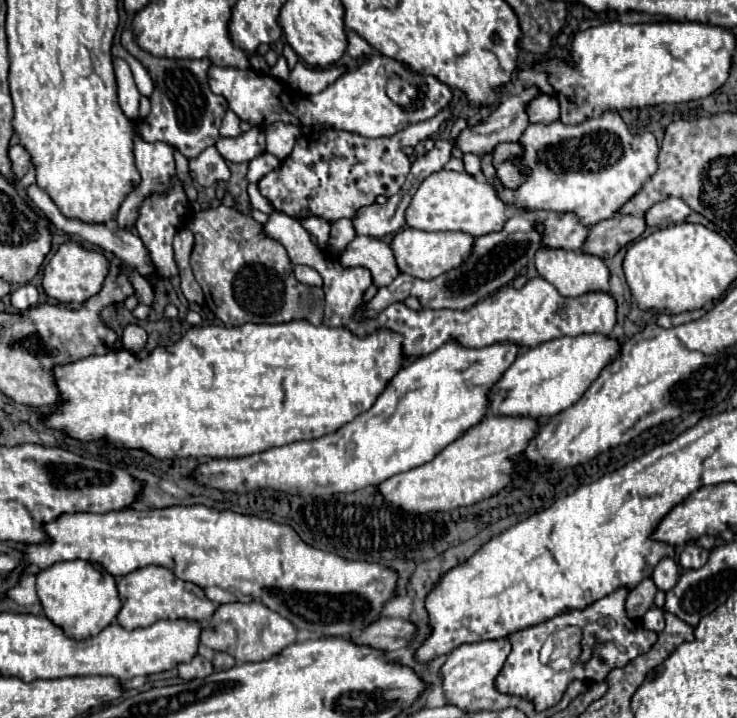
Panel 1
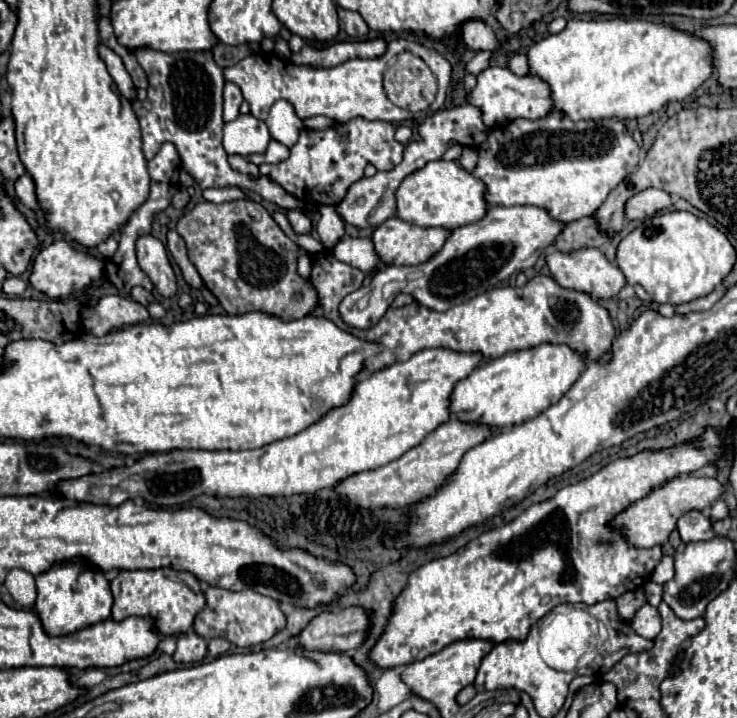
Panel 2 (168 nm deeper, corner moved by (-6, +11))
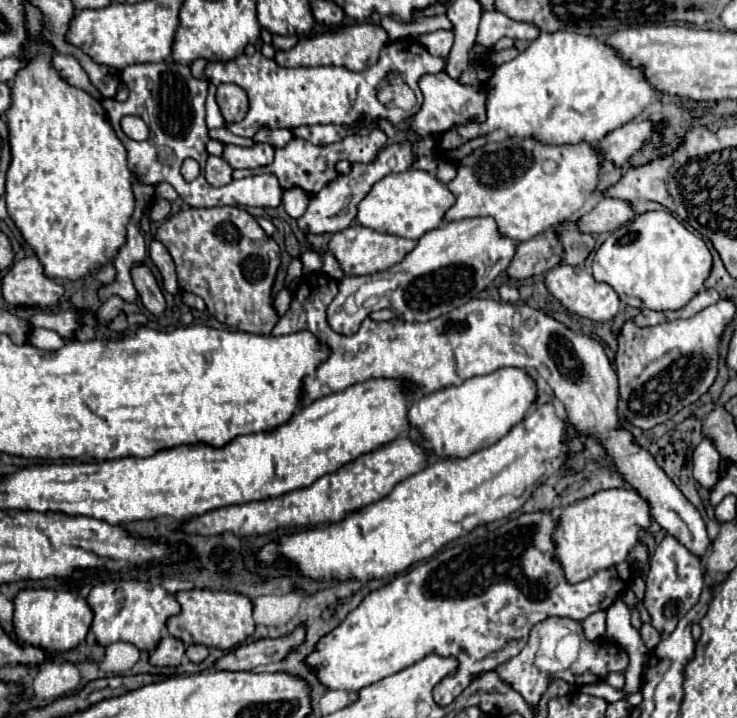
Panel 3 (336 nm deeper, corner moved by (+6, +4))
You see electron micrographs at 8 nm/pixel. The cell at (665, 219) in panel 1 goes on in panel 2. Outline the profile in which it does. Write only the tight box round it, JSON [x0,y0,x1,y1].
[624,188,672,220]

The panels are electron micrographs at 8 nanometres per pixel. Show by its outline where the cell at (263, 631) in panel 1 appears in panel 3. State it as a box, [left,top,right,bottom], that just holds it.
[168,589,256,651]

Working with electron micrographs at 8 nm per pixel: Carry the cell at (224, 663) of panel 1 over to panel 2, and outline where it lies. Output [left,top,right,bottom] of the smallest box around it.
[208,638,230,658]

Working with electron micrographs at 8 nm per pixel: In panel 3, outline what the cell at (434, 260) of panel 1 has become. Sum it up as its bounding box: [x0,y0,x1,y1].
[330,223,416,275]

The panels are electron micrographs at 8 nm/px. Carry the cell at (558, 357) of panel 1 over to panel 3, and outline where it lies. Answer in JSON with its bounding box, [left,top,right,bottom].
[408,367,536,457]

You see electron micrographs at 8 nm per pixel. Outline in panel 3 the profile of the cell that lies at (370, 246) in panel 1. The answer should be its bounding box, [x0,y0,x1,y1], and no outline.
[300,249,322,273]

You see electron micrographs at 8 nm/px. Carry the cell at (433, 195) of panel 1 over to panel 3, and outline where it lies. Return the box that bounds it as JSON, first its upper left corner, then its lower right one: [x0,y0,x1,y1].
[358,169,456,239]

